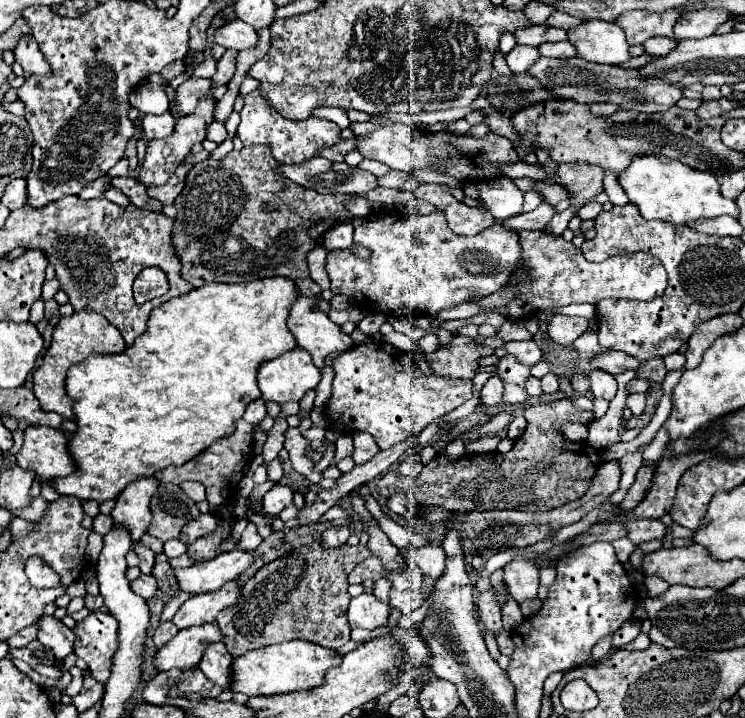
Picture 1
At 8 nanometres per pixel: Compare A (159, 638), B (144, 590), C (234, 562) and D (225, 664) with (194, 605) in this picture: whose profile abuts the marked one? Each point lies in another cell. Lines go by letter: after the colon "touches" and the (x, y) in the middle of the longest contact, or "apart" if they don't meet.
A: touches (174, 624)
B: apart
C: touches (216, 590)
D: apart

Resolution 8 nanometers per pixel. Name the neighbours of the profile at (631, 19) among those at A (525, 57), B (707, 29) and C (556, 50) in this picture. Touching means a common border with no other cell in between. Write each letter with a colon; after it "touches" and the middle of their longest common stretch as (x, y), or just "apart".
A: apart
B: touches (674, 26)
C: apart

